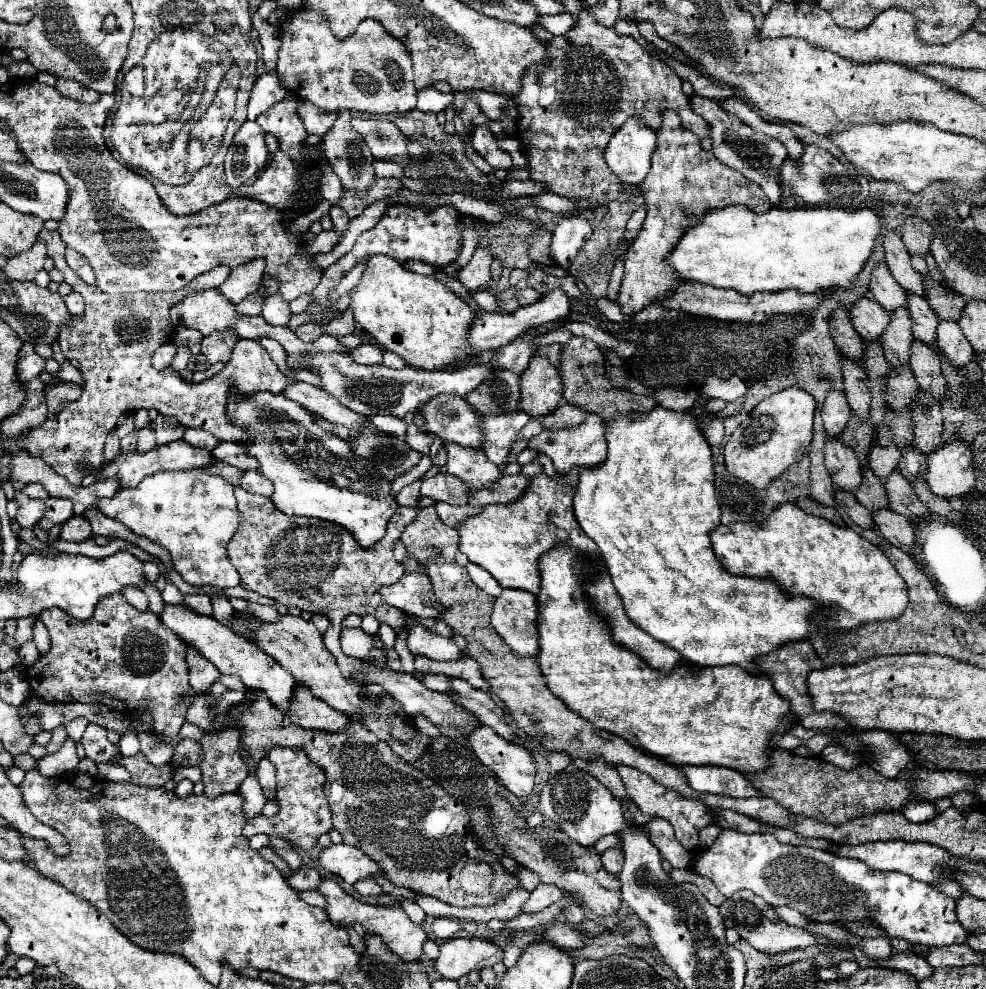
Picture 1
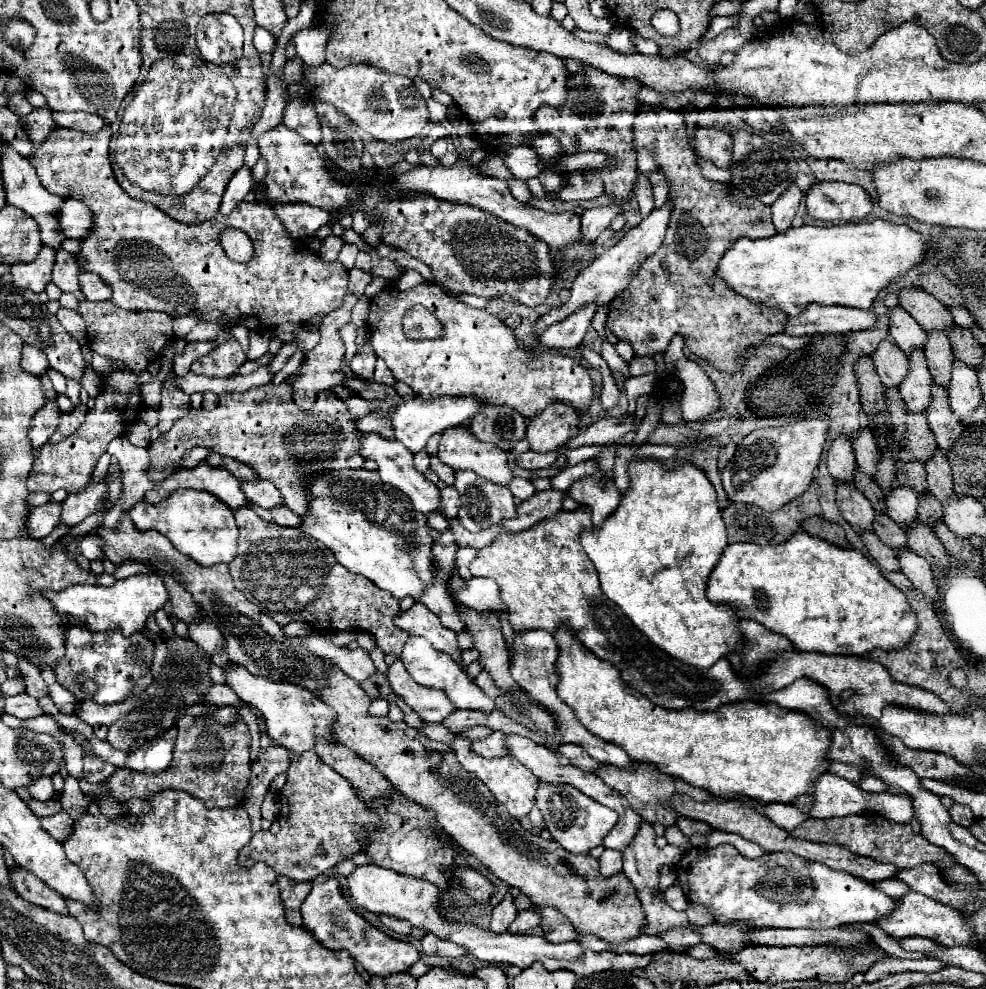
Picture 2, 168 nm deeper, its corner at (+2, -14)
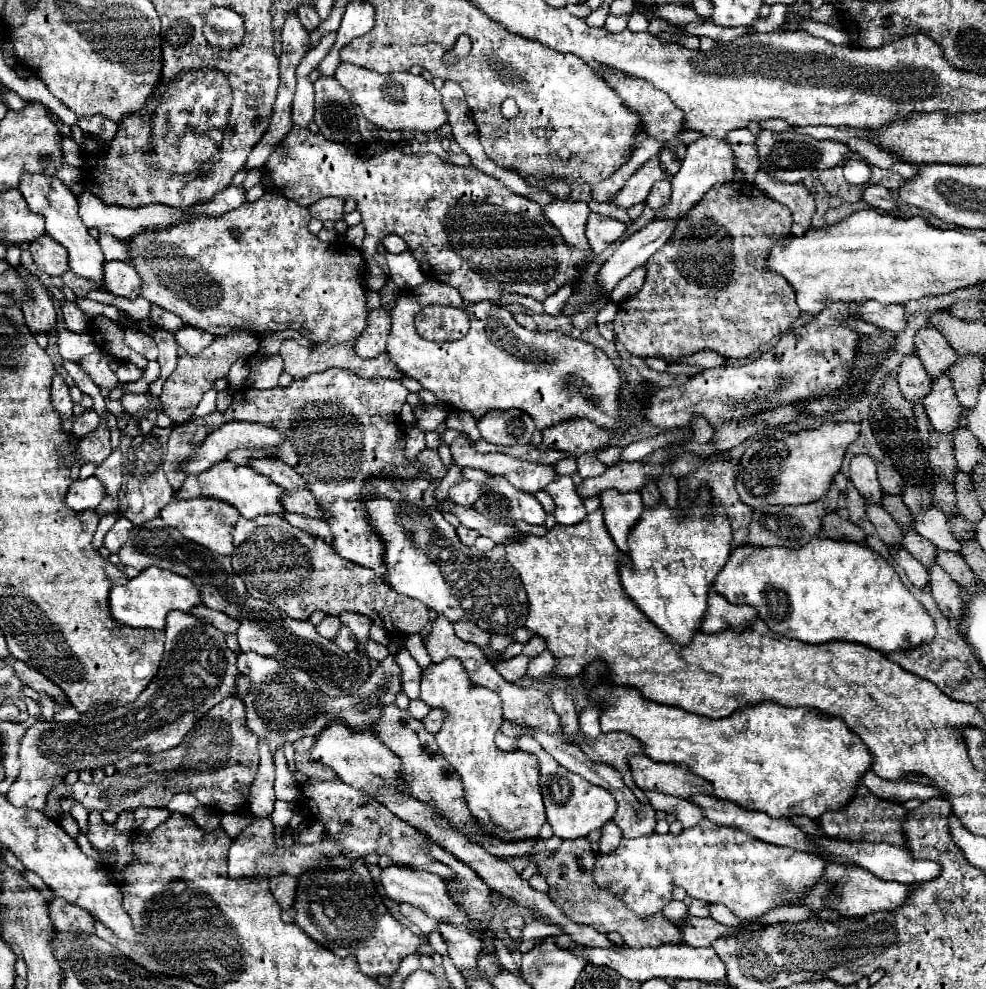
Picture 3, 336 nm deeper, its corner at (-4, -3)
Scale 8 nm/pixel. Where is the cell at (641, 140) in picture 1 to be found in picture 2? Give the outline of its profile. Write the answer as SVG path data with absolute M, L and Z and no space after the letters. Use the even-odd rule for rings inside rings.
M640 174L640 180L634 182L634 192L636 192L638 204L640 204L642 216L648 216L654 210L654 194L652 194L652 186L644 174Z

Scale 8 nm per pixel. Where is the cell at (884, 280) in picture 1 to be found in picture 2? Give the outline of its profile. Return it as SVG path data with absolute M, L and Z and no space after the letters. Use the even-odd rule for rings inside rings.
M900 306L892 308L890 316L890 340L898 344L906 356L910 356L912 350L924 350L926 332L918 326L918 322Z

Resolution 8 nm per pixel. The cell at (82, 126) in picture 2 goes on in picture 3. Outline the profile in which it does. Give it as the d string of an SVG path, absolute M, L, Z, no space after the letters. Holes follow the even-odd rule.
M92 115L92 117L80 117L78 119L78 127L84 133L94 133L100 135L104 141L112 141L118 125L114 125L114 121L110 121L108 117L102 115Z

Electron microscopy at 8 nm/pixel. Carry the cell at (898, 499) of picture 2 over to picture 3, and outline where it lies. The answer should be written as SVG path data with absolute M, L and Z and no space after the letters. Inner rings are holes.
M934 505L922 509L920 513L914 515L914 529L930 539L936 547L946 549L946 551L960 551L958 541L952 537L948 529L948 517Z

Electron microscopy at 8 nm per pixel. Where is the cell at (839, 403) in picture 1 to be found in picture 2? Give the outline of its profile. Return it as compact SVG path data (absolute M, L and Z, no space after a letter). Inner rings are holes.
M840 436L838 440L834 440L832 448L828 450L828 470L838 482L848 482L848 484L854 482L856 458L848 438Z

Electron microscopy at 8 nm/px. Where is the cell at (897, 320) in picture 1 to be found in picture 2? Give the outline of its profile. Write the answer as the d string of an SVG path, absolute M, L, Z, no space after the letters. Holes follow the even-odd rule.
M912 352L908 378L900 384L900 392L902 392L902 398L906 400L908 410L912 412L928 410L928 404L932 402L932 384L934 380L928 372L924 352Z

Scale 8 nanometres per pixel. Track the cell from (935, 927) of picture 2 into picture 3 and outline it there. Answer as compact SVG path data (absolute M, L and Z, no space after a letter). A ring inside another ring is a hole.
M828 863L824 869L824 877L820 885L816 885L812 893L802 901L802 906L809 909L831 909L842 913L844 917L864 917L876 911L896 911L906 903L910 895L910 887L898 881L884 881L866 869L846 867L840 863ZM828 887L836 887L836 897L828 893Z

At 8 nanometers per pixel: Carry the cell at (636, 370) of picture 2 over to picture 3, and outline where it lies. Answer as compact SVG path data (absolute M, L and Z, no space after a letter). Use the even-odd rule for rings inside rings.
M706 349L706 351L702 351L702 353L682 357L682 359L680 359L680 361L676 361L676 363L698 365L698 367L702 367L702 369L710 369L710 367L720 367L720 365L724 365L724 363L726 363L726 359L724 359L724 357L720 357L718 353L714 353L714 351Z

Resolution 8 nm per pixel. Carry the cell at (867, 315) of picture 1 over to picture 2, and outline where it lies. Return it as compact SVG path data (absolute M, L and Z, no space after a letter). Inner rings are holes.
M888 340L880 342L878 350L872 354L872 360L886 388L898 388L908 376L908 358L896 344Z

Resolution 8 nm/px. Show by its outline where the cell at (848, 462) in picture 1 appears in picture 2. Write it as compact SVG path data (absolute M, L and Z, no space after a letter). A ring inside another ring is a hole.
M838 484L836 490L836 504L844 516L844 520L858 532L870 530L872 532L872 522L874 522L874 508L866 500L862 492L858 492L852 484Z

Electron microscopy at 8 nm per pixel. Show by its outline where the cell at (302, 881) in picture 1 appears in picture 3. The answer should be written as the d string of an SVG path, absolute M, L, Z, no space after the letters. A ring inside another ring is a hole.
M276 875L274 877L274 891L280 893L280 895L276 895L276 899L282 903L282 909L288 909L294 905L296 887L298 887L298 877L294 877L294 875Z

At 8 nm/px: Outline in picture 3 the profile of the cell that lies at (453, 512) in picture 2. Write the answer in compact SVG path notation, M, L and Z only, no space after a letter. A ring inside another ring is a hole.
M460 481L460 483L454 483L448 491L448 495L452 497L452 501L456 501L458 505L466 505L466 507L472 507L474 501L482 495L482 487L474 481Z

